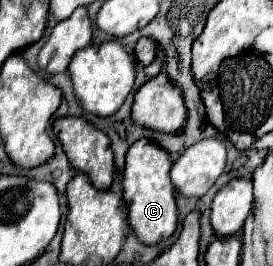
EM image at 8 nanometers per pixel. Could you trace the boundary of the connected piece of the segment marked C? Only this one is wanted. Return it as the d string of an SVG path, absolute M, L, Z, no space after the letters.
M140 138L134 142L126 154L126 168L124 168L124 194L134 194L128 202L128 222L144 244L158 244L164 238L170 238L178 224L178 208L174 200L174 186L170 182L170 166L172 160L164 148L158 144Z

